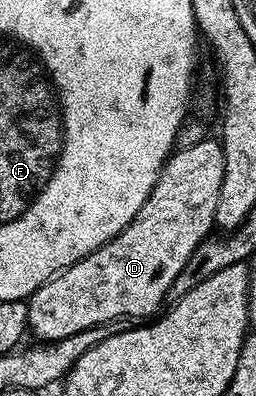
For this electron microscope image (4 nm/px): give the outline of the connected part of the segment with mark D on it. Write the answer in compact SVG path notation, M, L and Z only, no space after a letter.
M208 136L187 150L175 149L162 165L162 175L152 188L140 212L112 240L96 248L88 256L49 278L36 293L31 294L26 308L29 333L42 342L58 342L84 328L124 317L146 320L159 313L158 305L167 301L172 280L180 276L194 249L215 229L216 204L220 200L220 184L224 184L224 152L221 141Z

